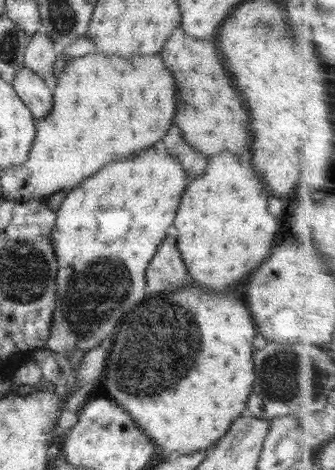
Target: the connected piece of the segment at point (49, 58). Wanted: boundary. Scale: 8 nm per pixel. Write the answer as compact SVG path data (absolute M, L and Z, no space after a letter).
M35 33L30 38L29 45L24 53L24 67L37 73L50 85L55 83L53 65L57 61L58 48L45 33Z

